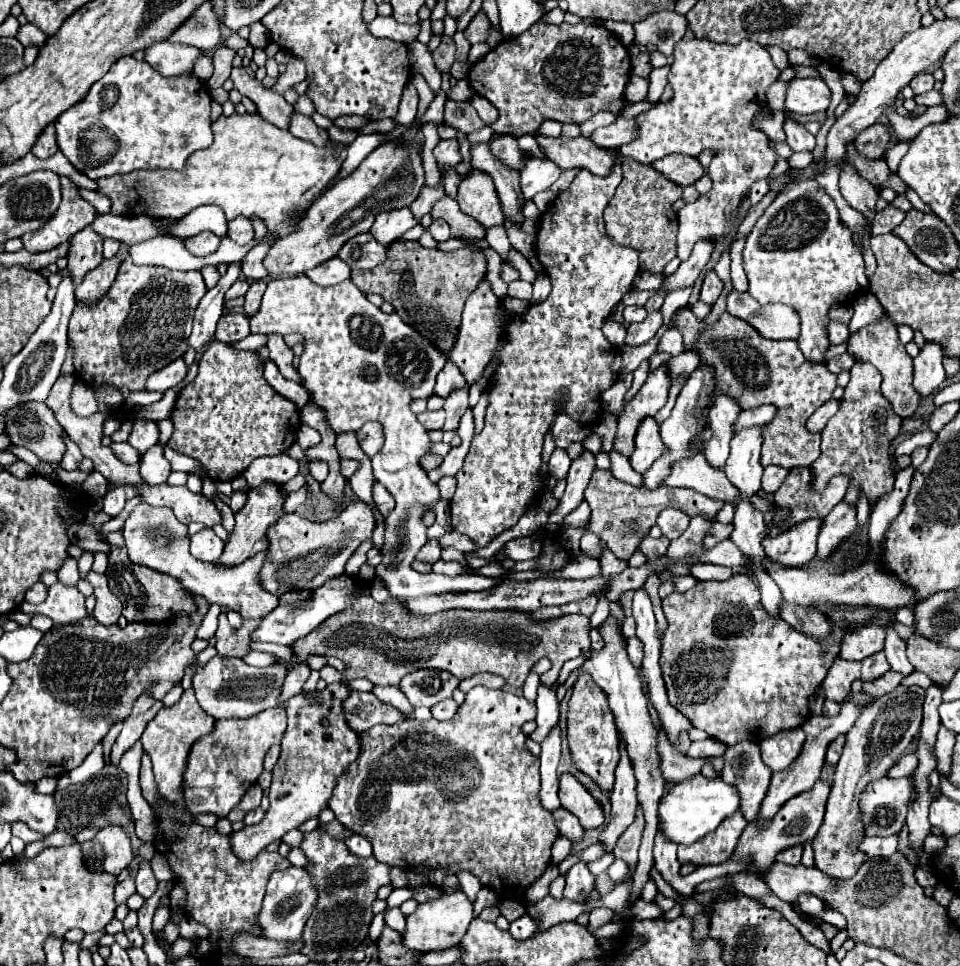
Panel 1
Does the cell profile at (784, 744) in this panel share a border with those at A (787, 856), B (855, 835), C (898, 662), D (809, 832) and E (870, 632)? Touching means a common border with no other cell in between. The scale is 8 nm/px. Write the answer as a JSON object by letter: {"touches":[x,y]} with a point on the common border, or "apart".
{"A":"apart","B":"apart","C":"apart","D":"apart","E":"apart"}

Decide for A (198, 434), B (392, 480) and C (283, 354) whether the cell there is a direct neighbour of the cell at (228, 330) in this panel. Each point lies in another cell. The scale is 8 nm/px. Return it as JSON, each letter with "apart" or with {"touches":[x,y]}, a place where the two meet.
{"A":{"touches":[222,341]},"B":{"touches":[249,325]},"C":"apart"}

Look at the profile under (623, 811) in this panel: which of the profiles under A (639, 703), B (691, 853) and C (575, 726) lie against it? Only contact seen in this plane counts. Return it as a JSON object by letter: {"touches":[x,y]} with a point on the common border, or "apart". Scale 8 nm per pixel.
{"A":{"touches":[632,770]},"B":"apart","C":{"touches":[616,767]}}

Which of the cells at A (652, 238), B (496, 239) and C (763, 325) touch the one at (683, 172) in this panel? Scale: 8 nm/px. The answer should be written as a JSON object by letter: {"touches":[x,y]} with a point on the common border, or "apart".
{"A":{"touches":[666,176]},"B":"apart","C":"apart"}

